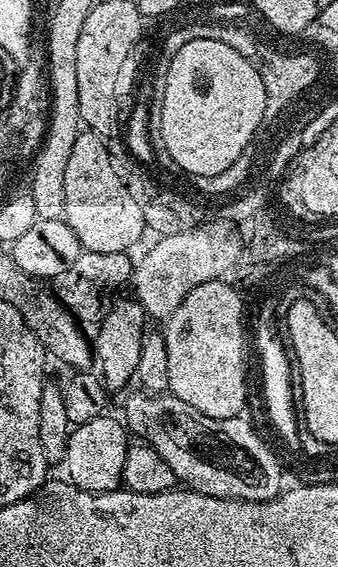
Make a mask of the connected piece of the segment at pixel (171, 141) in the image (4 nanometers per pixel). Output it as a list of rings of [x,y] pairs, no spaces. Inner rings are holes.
[[[198,38],[194,42],[186,42],[186,46],[182,46],[182,50],[178,50],[178,55],[172,59],[168,67],[166,78],[162,81],[164,88],[164,97],[160,100],[160,128],[158,124],[158,140],[164,143],[164,148],[168,151],[168,156],[181,168],[182,171],[188,172],[189,177],[196,175],[214,175],[226,170],[227,167],[233,166],[235,160],[246,150],[249,143],[255,137],[255,132],[262,122],[264,113],[266,112],[266,89],[263,86],[263,78],[261,69],[257,67],[251,59],[243,57],[237,50],[226,46],[226,42],[218,42],[210,38]]]

